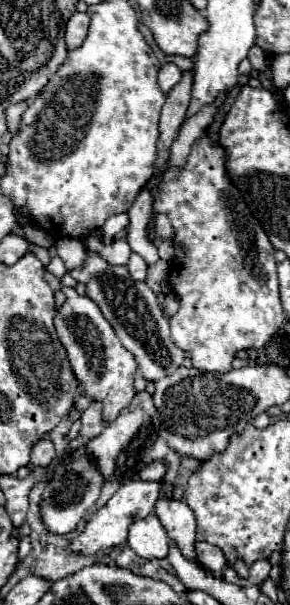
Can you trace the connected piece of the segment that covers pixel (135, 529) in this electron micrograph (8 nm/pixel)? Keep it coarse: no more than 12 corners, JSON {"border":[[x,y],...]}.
{"border":[[156,515],[134,519],[128,545],[144,559],[162,559],[168,535]]}

